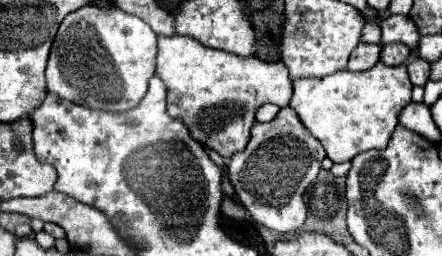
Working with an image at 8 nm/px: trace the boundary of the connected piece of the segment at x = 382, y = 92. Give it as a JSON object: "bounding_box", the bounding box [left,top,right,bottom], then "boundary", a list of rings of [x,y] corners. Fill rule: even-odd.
{"bounding_box":[288,61,412,163],"boundary":[[[378,61],[368,71],[356,73],[356,71],[344,69],[344,71],[336,71],[336,75],[326,75],[322,79],[308,79],[308,77],[296,79],[294,95],[288,105],[296,111],[302,125],[322,143],[328,159],[332,159],[334,163],[344,163],[344,161],[352,161],[352,157],[356,157],[362,151],[386,147],[388,139],[392,137],[394,127],[398,125],[400,111],[412,101],[410,93],[412,93],[412,83],[408,79],[406,65],[390,67],[390,65],[384,65],[382,61]]]}

